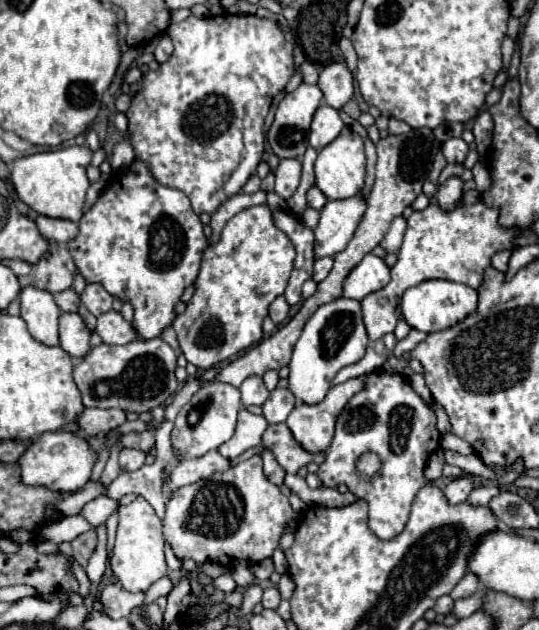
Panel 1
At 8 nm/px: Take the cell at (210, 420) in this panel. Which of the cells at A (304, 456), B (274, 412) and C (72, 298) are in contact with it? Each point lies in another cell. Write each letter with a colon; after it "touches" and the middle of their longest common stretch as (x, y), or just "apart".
A: apart
B: apart
C: apart

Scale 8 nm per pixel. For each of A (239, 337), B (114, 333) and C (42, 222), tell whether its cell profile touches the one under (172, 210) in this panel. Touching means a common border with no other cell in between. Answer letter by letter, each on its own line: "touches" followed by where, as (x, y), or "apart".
A: touches (200, 262)
B: touches (136, 329)
C: touches (77, 233)

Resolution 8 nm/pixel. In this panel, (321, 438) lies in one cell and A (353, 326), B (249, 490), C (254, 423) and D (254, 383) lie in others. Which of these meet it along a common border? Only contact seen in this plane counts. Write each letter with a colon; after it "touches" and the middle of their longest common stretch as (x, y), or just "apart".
A: touches (317, 402)
B: apart
C: apart
D: apart

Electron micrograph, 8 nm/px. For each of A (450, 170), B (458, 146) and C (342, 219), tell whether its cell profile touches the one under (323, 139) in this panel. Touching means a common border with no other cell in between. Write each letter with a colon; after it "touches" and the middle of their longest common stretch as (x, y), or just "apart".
A: apart
B: apart
C: apart

